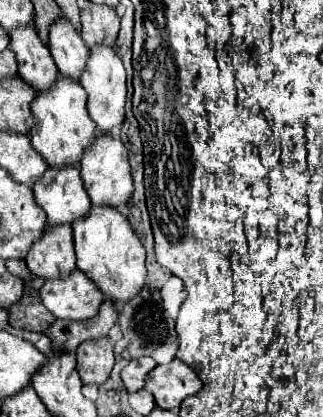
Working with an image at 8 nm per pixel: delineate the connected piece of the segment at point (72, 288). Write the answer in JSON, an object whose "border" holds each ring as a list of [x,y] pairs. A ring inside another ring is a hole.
{"border":[[[73,270],[71,276],[63,280],[49,280],[41,286],[43,306],[61,320],[87,322],[97,316],[105,296],[91,278],[85,278],[81,270]]]}

